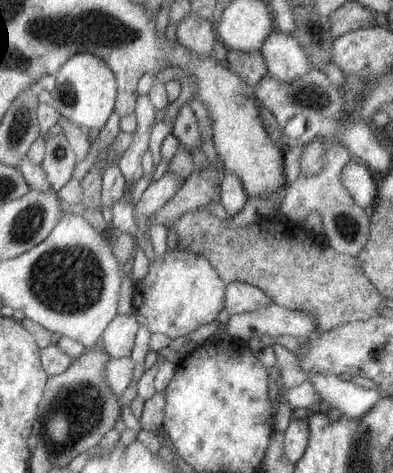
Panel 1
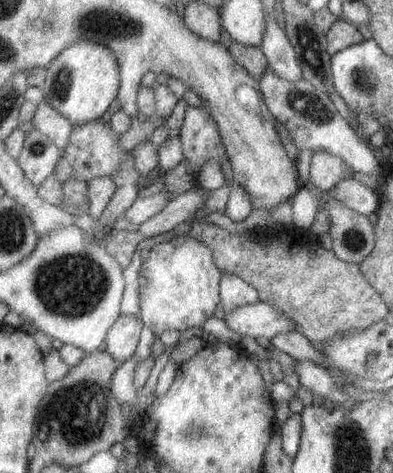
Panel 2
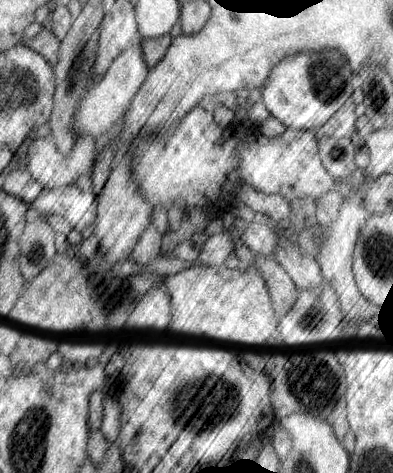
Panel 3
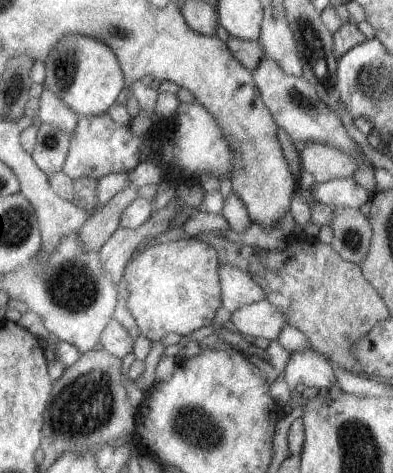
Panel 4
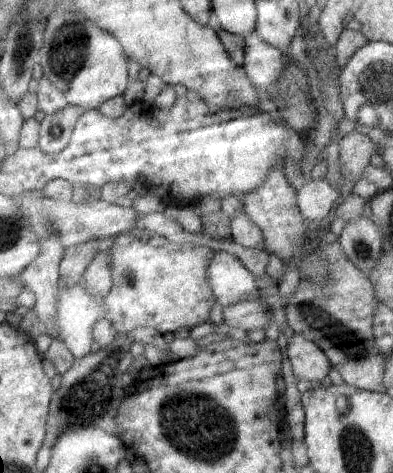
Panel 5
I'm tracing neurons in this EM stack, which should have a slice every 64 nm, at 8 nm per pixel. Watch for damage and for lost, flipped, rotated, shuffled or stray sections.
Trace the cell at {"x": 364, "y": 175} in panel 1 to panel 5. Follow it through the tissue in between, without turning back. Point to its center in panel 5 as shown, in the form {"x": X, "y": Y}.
{"x": 316, "y": 199}

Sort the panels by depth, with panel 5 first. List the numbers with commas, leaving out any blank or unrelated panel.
5, 3, 4, 2, 1

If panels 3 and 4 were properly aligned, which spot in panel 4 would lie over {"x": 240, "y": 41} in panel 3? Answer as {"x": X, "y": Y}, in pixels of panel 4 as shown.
{"x": 148, "y": 26}

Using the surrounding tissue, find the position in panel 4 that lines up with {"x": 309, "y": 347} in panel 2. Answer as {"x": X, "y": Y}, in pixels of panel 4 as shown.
{"x": 312, "y": 346}

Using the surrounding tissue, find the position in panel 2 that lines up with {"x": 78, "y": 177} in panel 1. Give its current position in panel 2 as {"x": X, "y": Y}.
{"x": 57, "y": 179}

